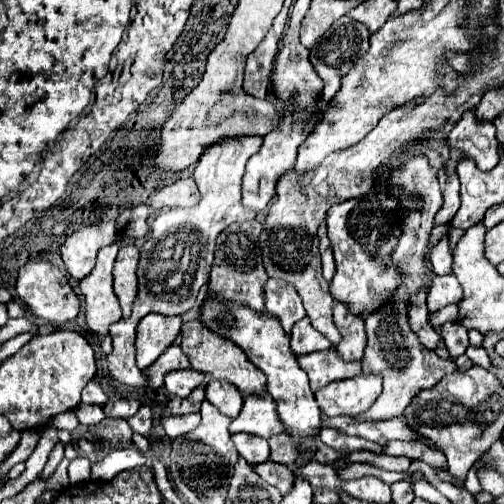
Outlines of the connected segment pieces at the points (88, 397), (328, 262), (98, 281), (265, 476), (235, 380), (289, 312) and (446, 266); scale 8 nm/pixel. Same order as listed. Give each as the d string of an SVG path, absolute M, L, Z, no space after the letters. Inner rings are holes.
M92 380L92 382L82 390L82 402L84 402L84 404L104 406L104 402L108 402L108 396L102 392L100 384L98 384L96 380Z
M324 224L318 228L318 238L320 238L320 256L322 256L324 278L330 282L332 280L332 274L334 274L334 254L332 254L330 240L326 236L326 226Z
M122 238L116 244L100 250L96 268L92 274L80 280L80 292L86 302L86 324L92 332L96 332L104 354L112 352L112 340L108 334L108 326L122 318L120 304L116 302L116 294L112 290L112 266L118 254L118 248L125 246L130 238Z
M264 462L264 464L256 466L256 474L262 480L266 480L268 484L276 486L282 494L286 494L292 488L292 482L294 482L292 470L288 470L286 466L280 466L276 462Z
M190 320L182 324L182 334L180 334L180 348L190 360L194 370L200 370L204 374L210 374L216 380L226 380L234 384L242 394L250 392L264 392L266 390L266 376L248 360L244 350L236 346L228 338L220 338L212 330L208 330L200 320Z
M270 278L264 286L264 304L266 312L280 320L286 334L290 334L294 322L306 316L306 310L294 286L288 286L276 278Z
M442 238L434 248L432 248L432 266L438 276L452 274L452 252L448 248L448 238Z

